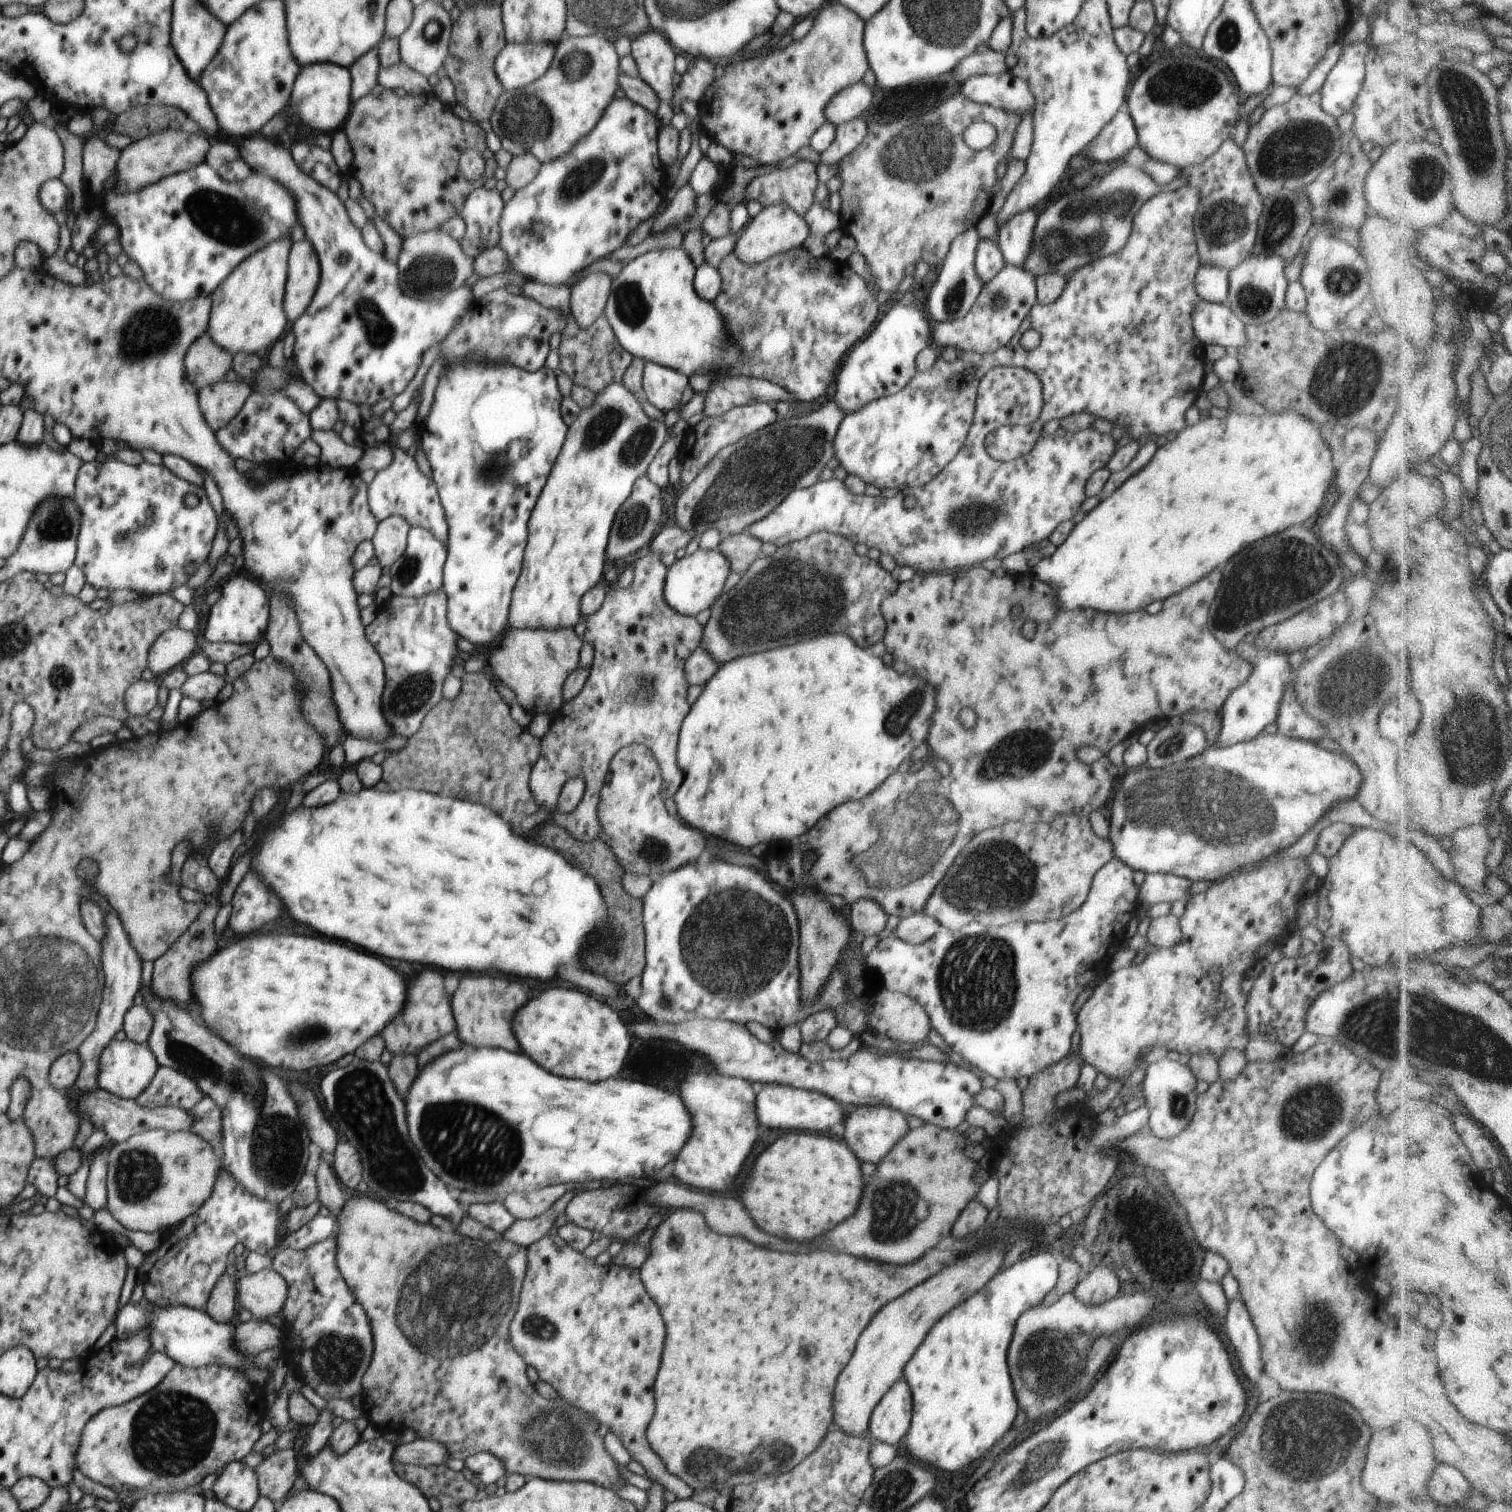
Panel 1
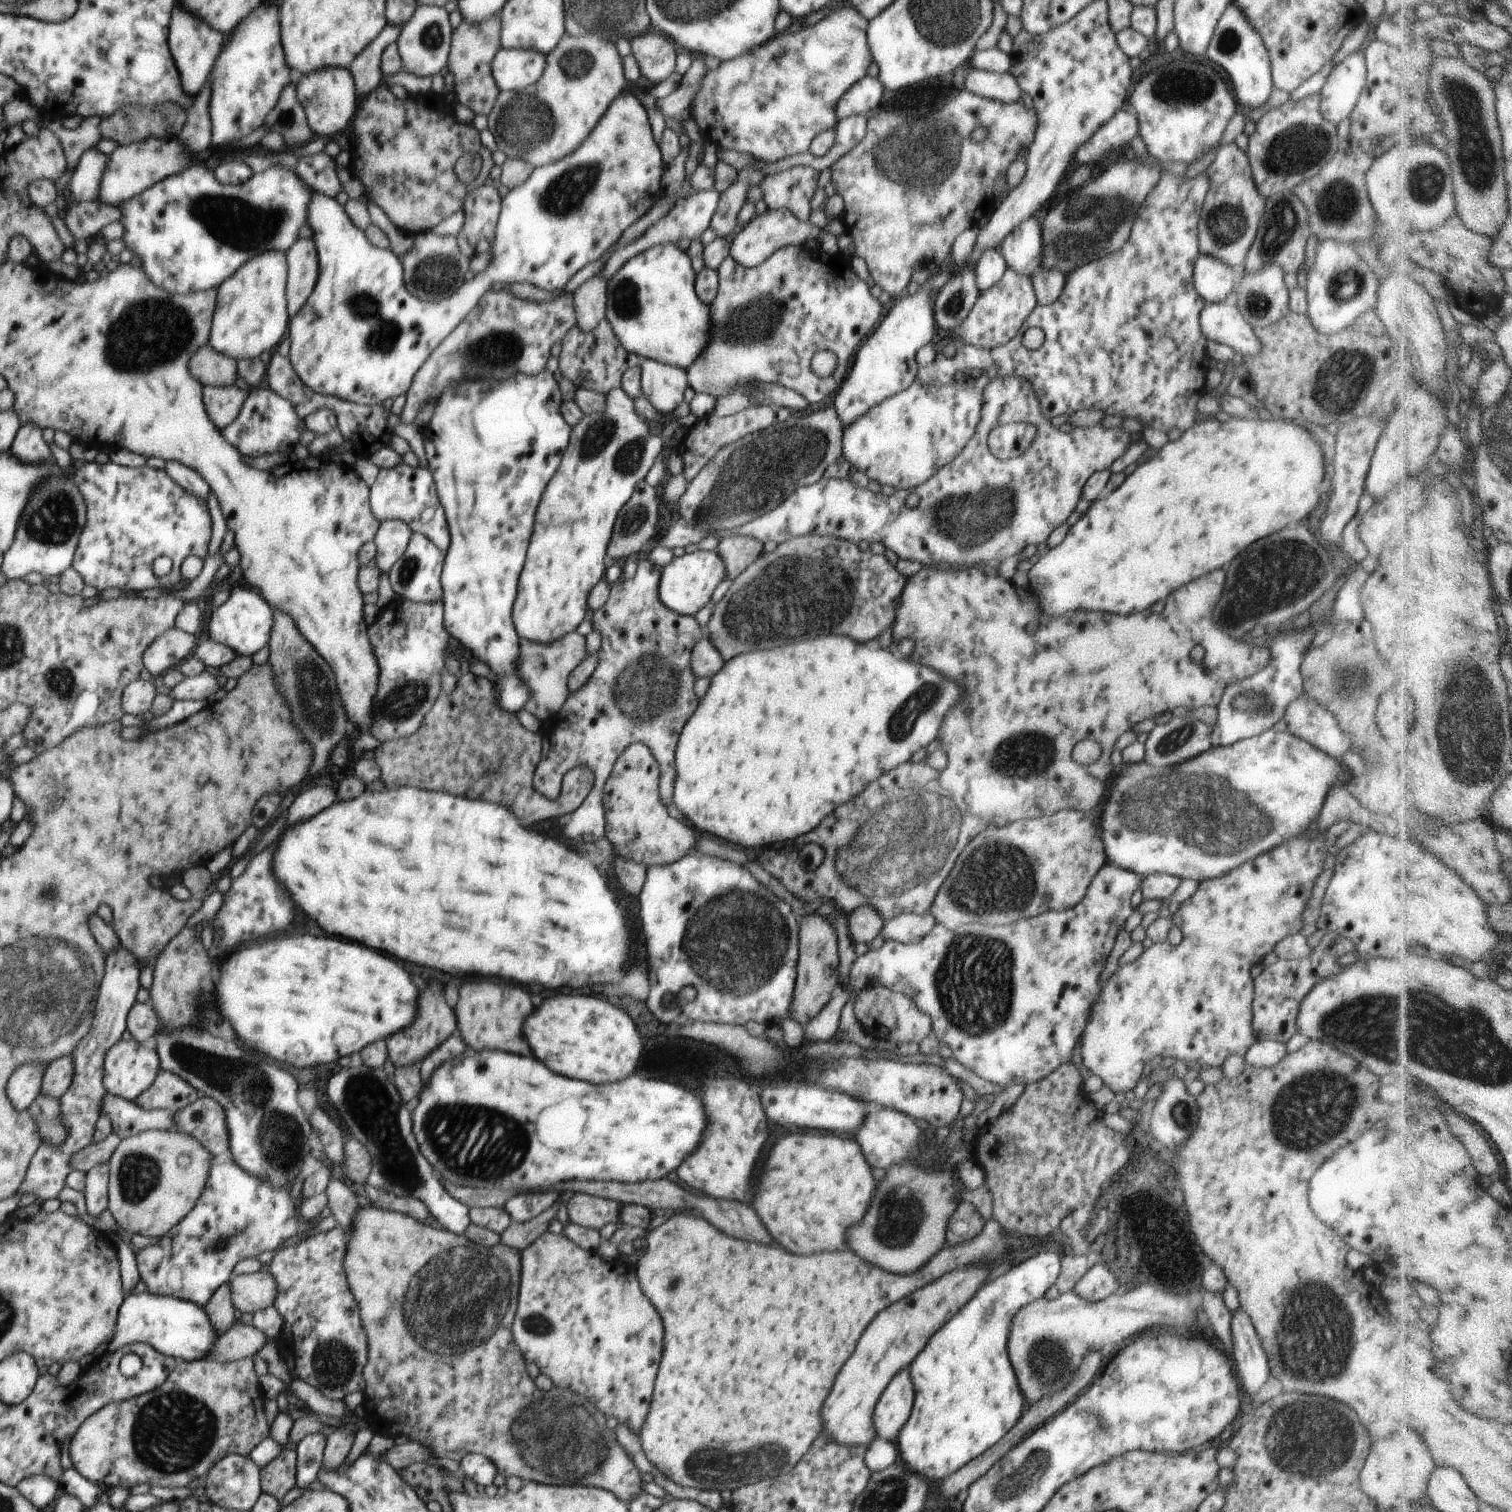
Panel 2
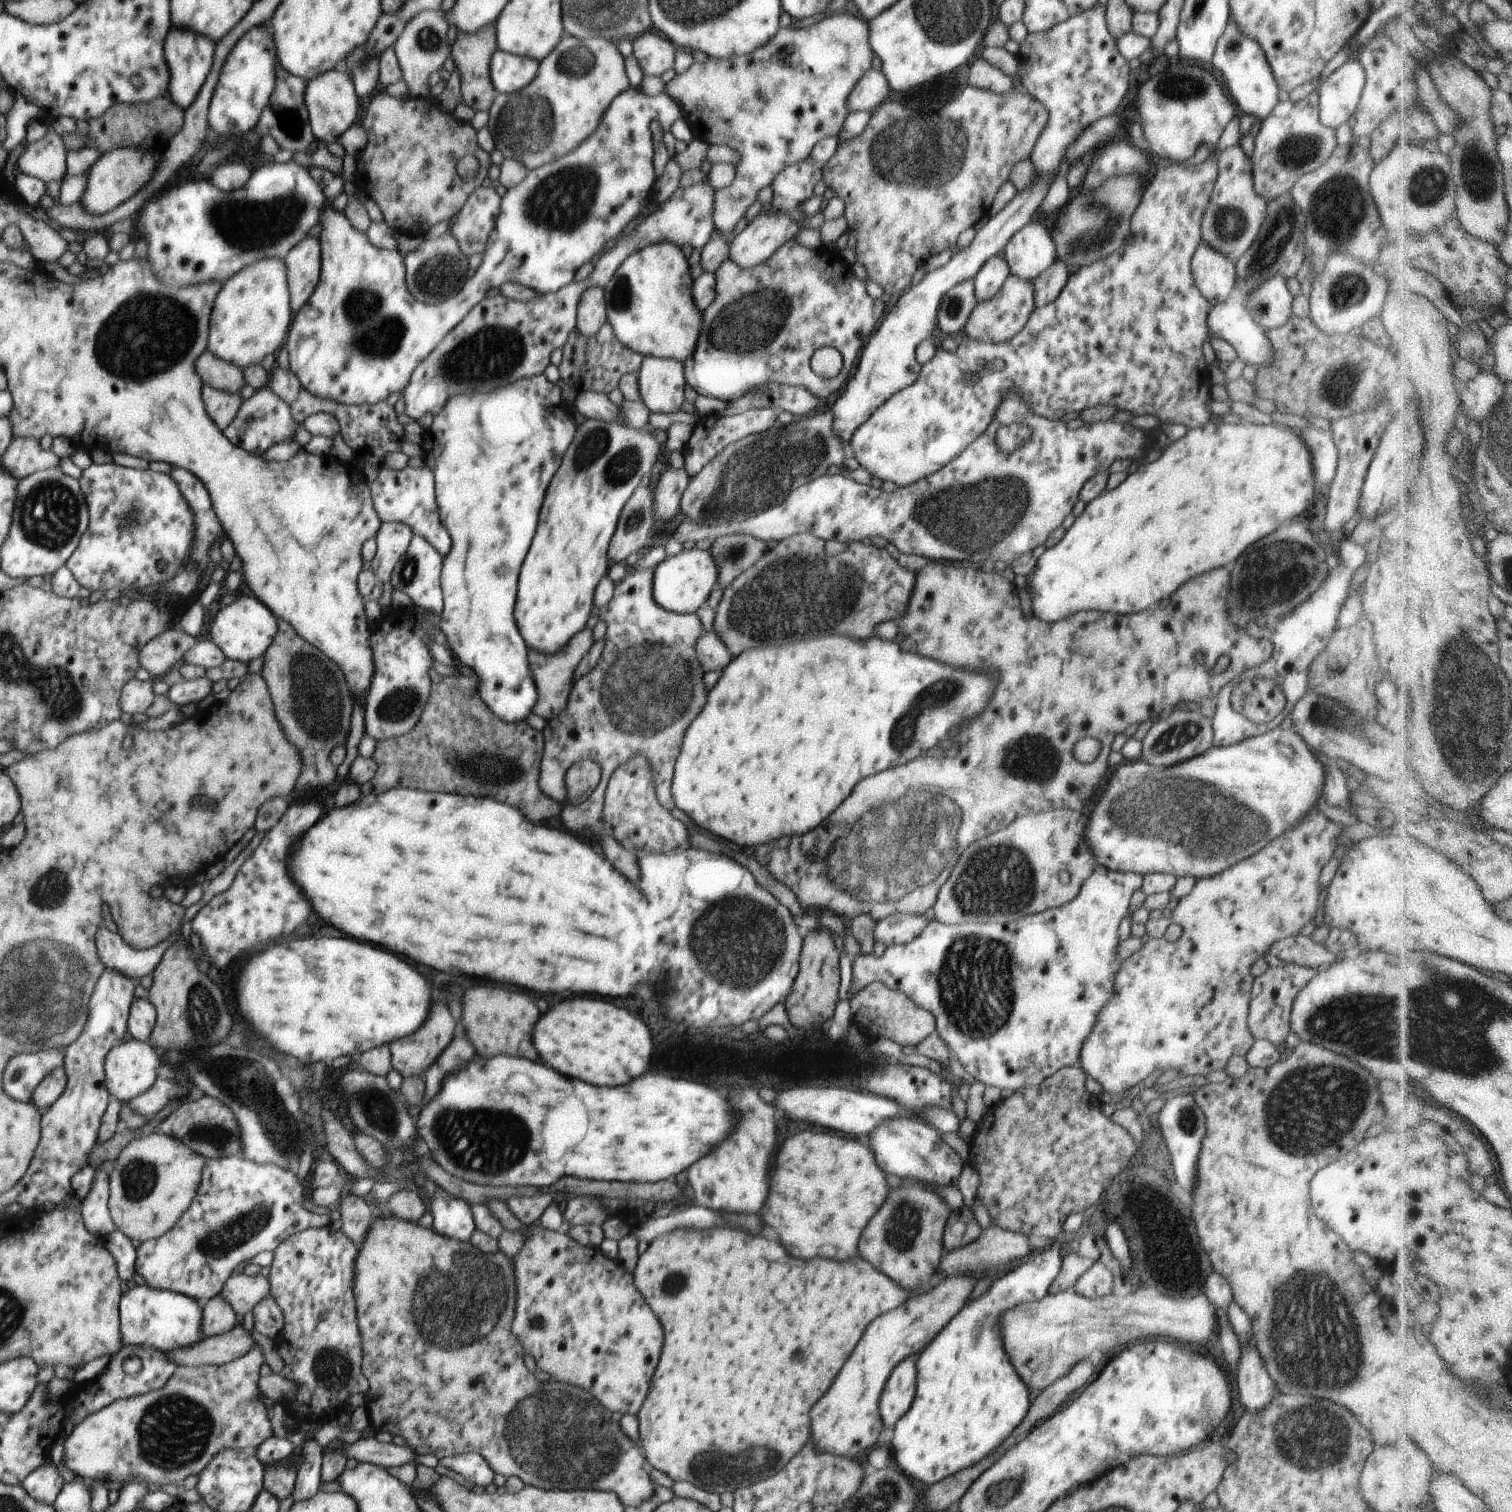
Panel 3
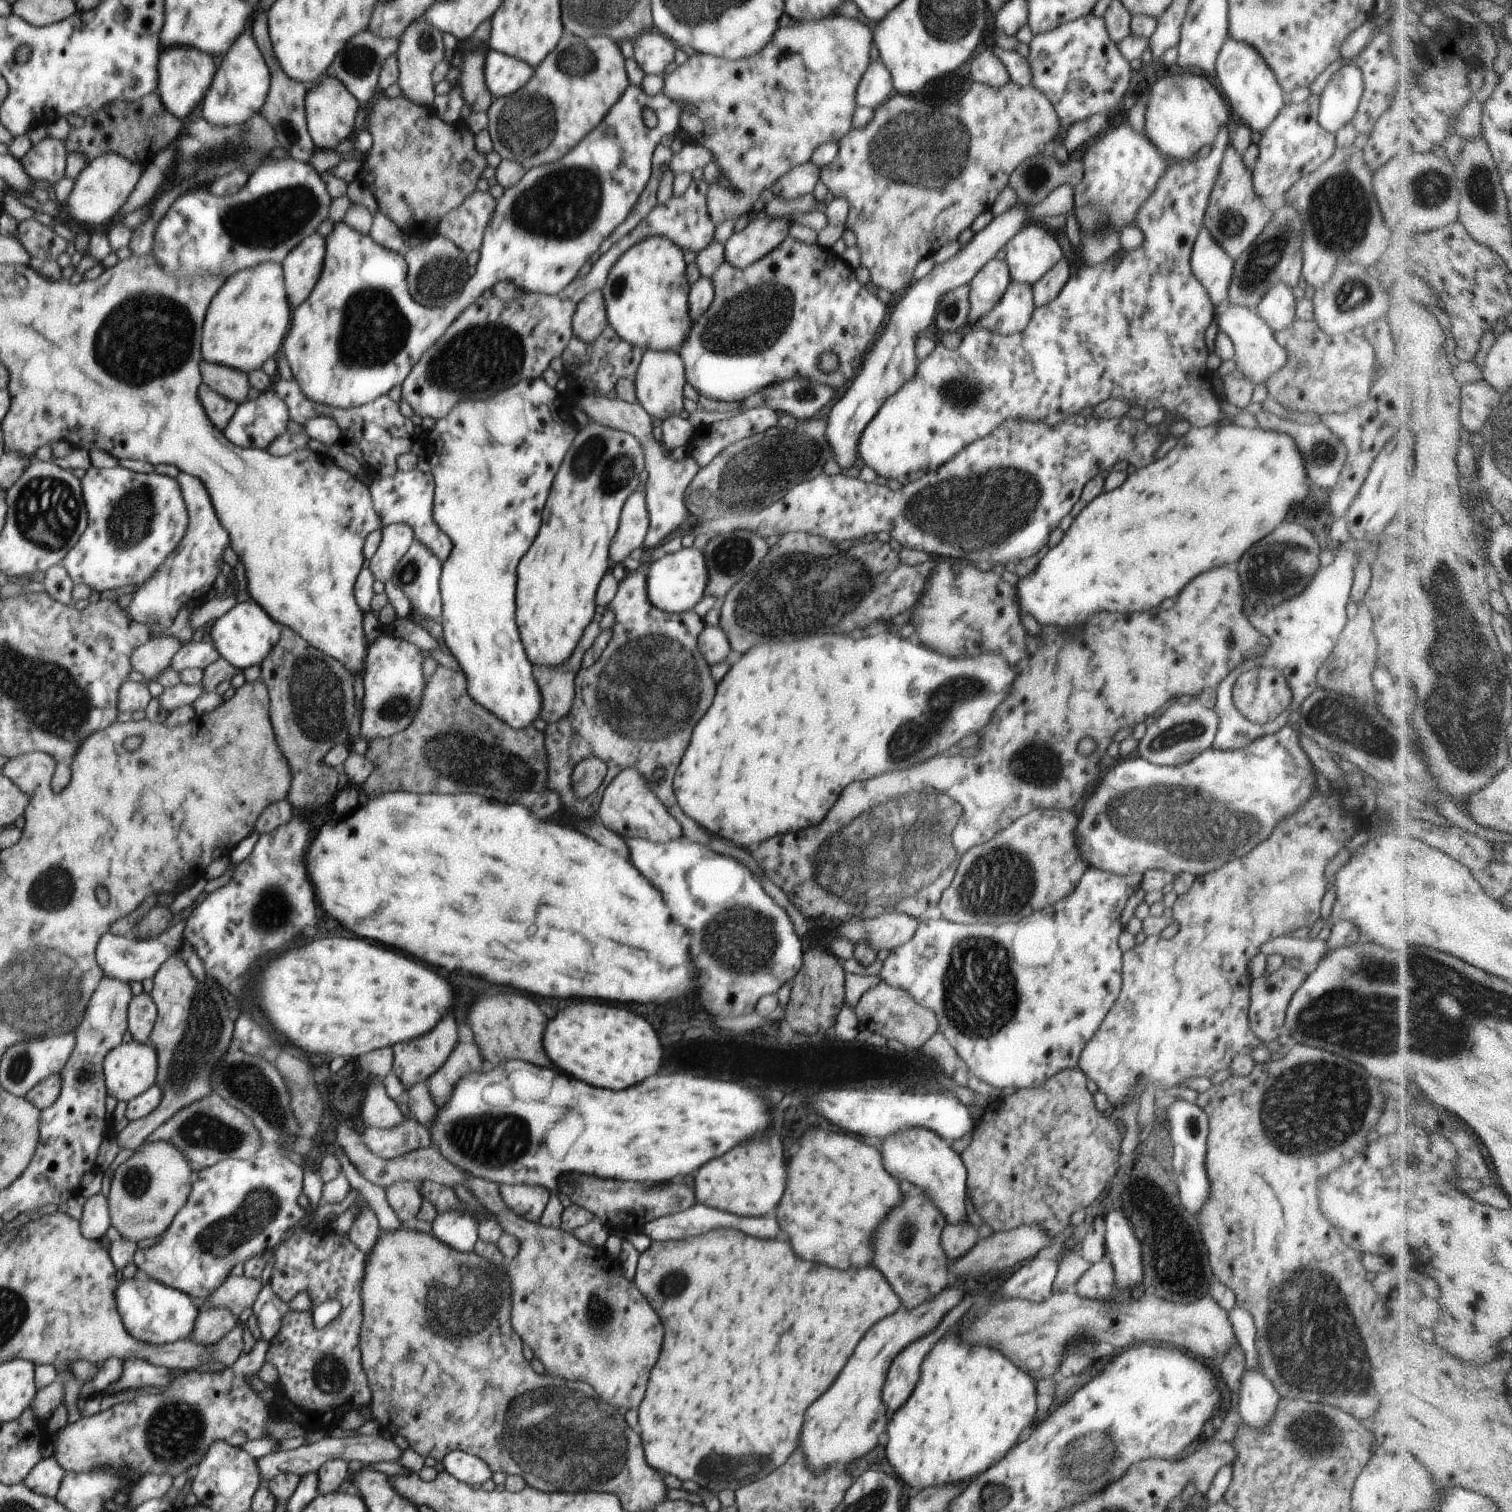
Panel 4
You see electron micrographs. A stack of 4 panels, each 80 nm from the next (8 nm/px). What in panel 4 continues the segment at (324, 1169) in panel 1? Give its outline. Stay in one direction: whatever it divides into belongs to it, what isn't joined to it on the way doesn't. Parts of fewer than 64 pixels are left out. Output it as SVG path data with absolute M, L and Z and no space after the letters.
M368 1206L362 1208L356 1218L358 1220L352 1222L352 1228L350 1228L347 1236L358 1250L364 1255L370 1256L376 1240L382 1236L378 1220Z

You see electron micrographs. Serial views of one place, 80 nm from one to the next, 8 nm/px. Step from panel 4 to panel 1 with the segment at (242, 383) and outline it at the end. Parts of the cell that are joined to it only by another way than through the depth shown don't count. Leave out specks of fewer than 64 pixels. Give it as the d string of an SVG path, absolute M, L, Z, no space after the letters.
M206 332L200 336L194 344L192 344L190 350L186 352L184 365L186 368L186 375L188 376L188 382L196 386L196 390L200 391L207 385L216 384L220 380L224 380L227 372L233 368L233 354L230 354L228 350L216 346L211 336Z

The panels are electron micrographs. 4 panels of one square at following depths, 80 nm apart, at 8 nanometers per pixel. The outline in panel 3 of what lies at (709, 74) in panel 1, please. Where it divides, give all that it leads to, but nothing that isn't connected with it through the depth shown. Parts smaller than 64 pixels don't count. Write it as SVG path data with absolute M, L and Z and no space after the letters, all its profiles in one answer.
M634 86L624 90L610 104L594 133L575 150L550 164L530 169L520 184L507 189L476 274L467 280L457 295L438 304L425 304L414 299L405 282L406 266L399 252L374 246L364 232L352 226L343 212L334 210L327 202L320 216L322 268L319 282L308 302L293 315L283 346L290 356L289 370L296 374L304 390L338 404L377 404L380 400L387 400L392 393L404 391L414 368L492 288L500 289L502 284L512 282L544 295L571 284L576 272L610 247L623 234L624 228L638 217L642 206L653 200L656 172L649 125L656 120L663 133L670 132L682 112L666 93L646 96L639 91Z

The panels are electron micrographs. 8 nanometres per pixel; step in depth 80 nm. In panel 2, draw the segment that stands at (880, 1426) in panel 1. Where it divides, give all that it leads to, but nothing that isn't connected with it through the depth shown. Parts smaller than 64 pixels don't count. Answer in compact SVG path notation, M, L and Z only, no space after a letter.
M909 1368L898 1371L878 1399L873 1412L873 1425L881 1439L895 1443L901 1428L911 1415L915 1388Z

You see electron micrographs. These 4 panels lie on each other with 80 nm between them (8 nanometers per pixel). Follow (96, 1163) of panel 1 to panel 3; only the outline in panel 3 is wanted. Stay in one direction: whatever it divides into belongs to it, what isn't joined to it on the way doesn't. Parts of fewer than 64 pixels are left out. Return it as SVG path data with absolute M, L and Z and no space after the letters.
M96 1169L92 1188L81 1202L80 1214L90 1234L110 1234L117 1228L109 1212L109 1176L106 1169Z

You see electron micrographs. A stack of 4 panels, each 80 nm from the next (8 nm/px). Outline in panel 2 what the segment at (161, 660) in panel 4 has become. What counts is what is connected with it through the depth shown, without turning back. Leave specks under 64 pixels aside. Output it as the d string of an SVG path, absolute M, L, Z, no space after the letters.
M171 628L145 650L146 670L153 679L159 679L168 669L179 666L188 656L192 656L197 645L193 634Z

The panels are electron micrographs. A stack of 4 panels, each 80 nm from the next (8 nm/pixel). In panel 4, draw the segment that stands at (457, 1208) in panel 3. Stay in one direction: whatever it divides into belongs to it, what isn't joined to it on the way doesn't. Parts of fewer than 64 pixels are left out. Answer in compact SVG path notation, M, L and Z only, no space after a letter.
M448 1210L446 1214L436 1216L432 1234L452 1250L468 1254L475 1252L474 1248L479 1239L478 1228L479 1224L472 1218L472 1214Z

